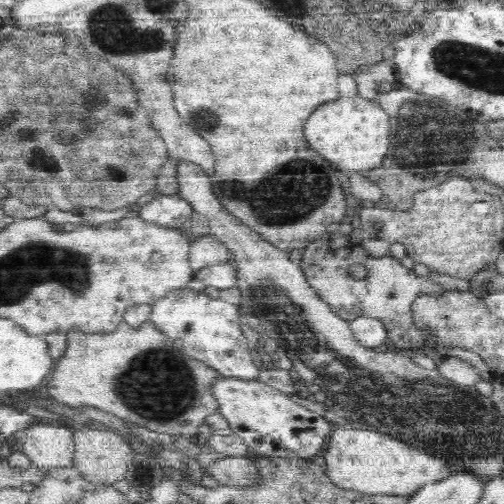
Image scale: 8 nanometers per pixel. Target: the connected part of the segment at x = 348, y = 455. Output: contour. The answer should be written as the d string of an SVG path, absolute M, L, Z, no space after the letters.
M337 427L328 437L328 448L322 456L328 479L340 489L357 491L364 495L412 496L426 484L439 482L451 476L448 464L429 456L396 438L367 428Z

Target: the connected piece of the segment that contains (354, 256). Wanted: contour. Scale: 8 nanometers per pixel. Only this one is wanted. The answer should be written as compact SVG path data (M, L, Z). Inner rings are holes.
M324 232L318 240L314 240L304 248L300 264L316 295L332 307L336 316L348 322L358 316L380 319L387 332L387 341L392 340L400 352L403 349L425 349L429 334L414 324L411 306L417 296L442 294L445 291L442 285L416 275L414 270L406 269L400 261L390 255L381 258L369 257L361 245L349 244L331 251L328 248L330 235L331 233ZM355 263L367 270L363 280L354 279L348 271L348 267Z

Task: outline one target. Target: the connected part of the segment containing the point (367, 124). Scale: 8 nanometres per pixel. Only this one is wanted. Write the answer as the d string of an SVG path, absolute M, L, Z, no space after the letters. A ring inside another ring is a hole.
M340 96L319 106L304 126L308 148L316 150L333 168L344 175L364 173L382 164L389 147L390 119L377 101L356 96Z

